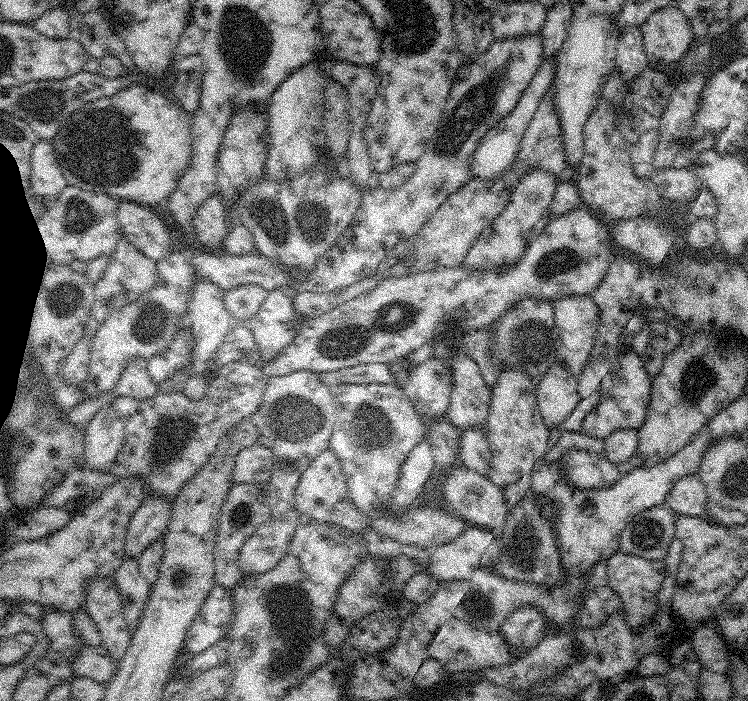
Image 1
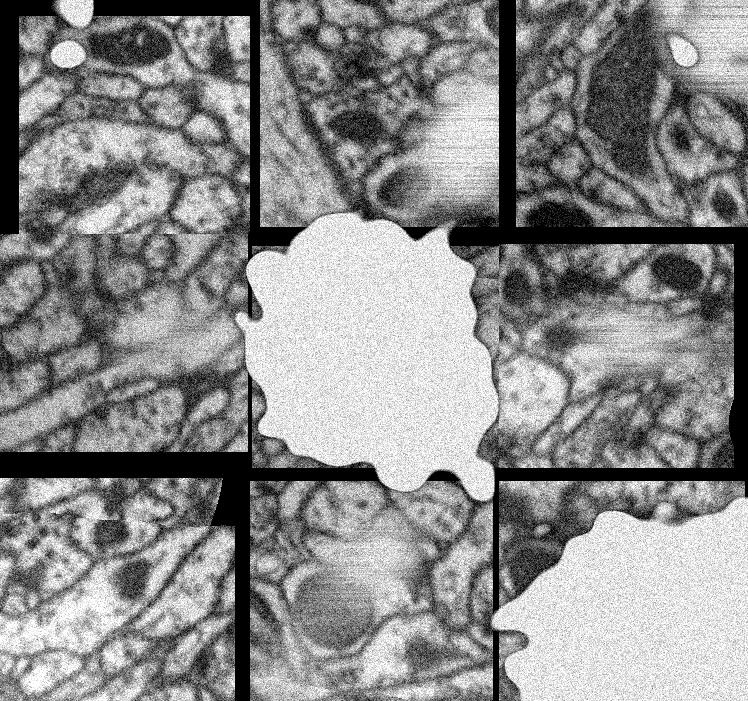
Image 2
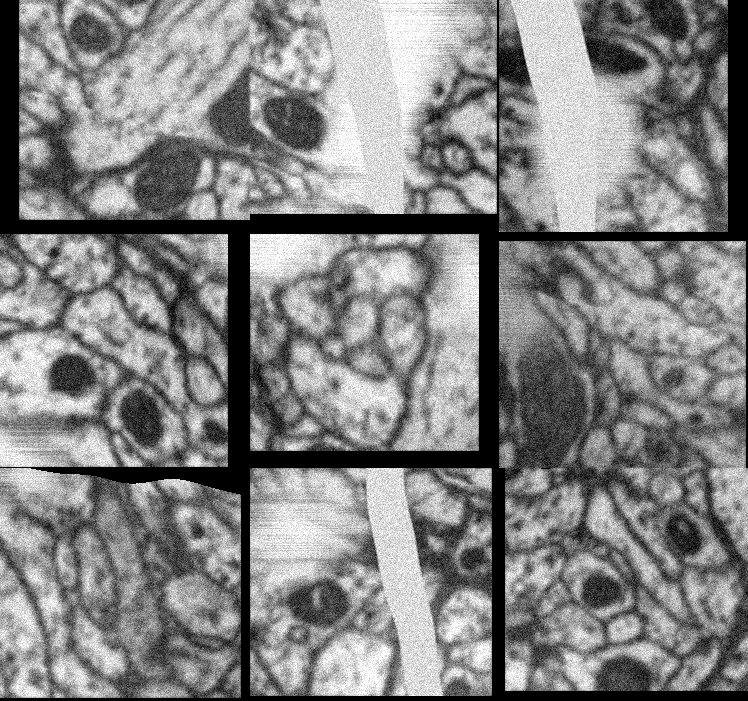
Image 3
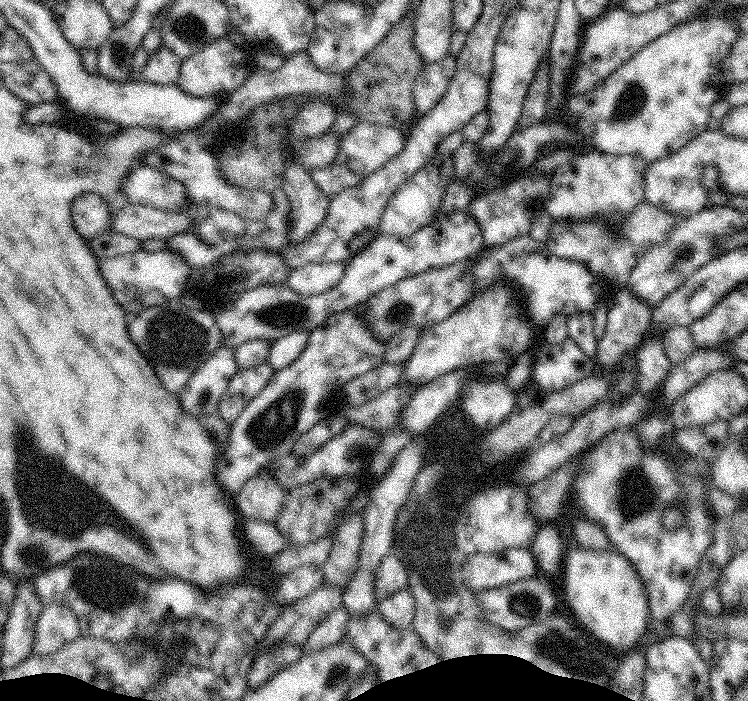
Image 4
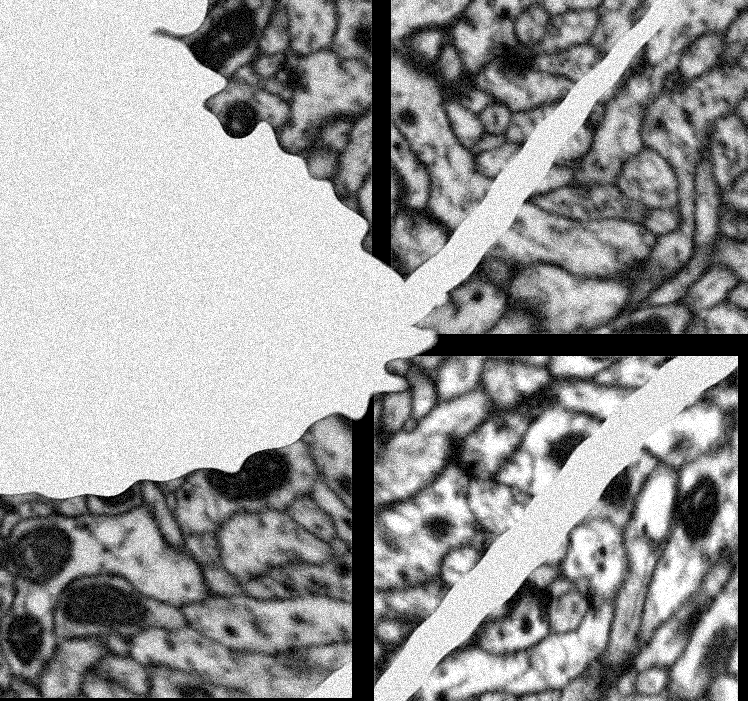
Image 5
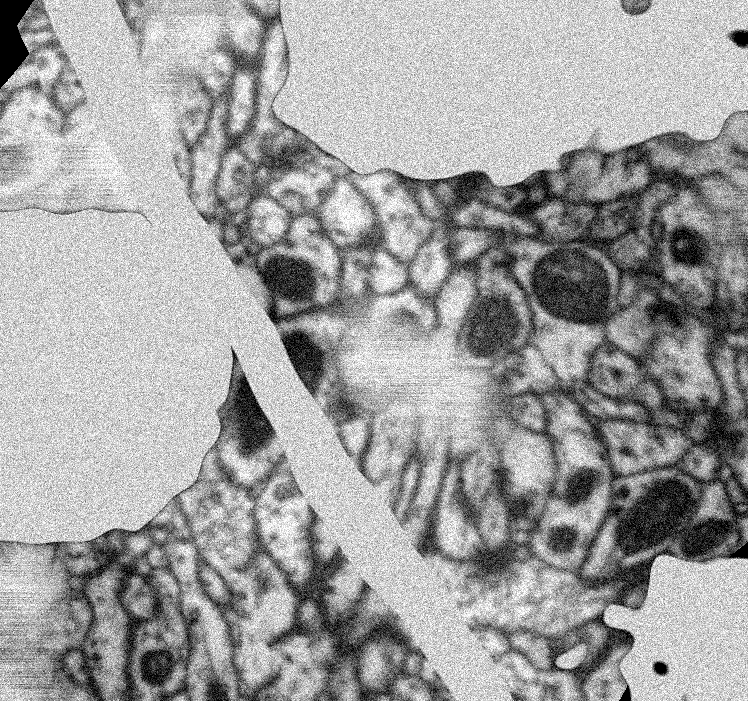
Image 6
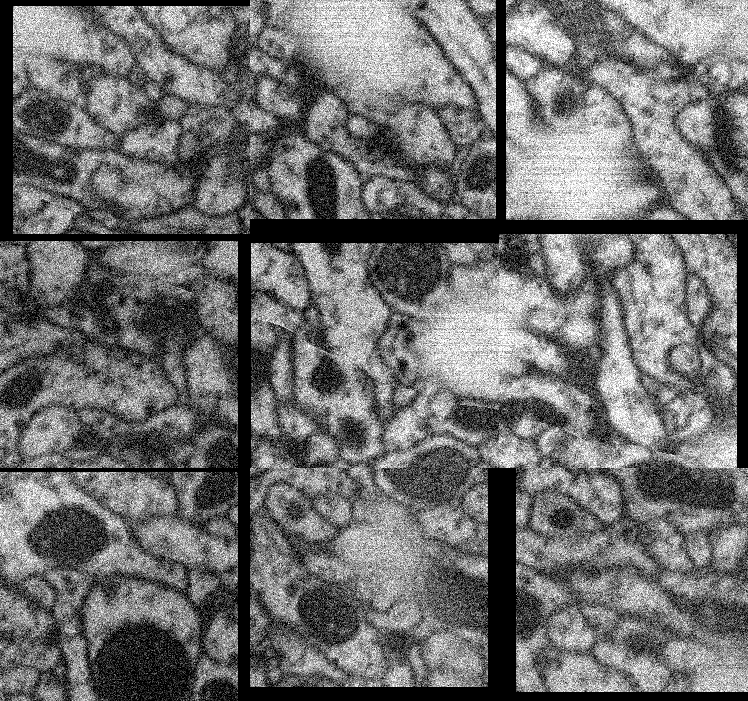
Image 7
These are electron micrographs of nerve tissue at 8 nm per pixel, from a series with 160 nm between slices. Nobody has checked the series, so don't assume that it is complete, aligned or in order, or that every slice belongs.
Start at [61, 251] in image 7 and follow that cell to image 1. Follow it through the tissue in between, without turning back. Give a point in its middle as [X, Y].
[509, 18]

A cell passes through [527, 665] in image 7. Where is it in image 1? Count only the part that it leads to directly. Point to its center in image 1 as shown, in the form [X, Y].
[169, 436]

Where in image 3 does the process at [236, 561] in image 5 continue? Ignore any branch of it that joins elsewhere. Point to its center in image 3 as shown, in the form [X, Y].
[205, 608]

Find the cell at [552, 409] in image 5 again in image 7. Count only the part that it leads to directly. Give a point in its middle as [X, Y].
[537, 409]

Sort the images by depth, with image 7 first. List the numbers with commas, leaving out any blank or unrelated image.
7, 1, 5, 6, 2, 3, 4

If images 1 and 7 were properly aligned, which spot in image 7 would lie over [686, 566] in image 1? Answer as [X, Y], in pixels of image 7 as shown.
[606, 70]

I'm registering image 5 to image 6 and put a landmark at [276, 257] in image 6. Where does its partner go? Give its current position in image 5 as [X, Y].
[618, 504]

